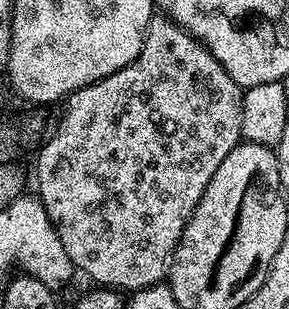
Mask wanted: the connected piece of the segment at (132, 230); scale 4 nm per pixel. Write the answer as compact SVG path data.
M154 16L148 21L148 31L144 33L142 48L136 59L126 64L126 68L68 95L63 103L64 111L60 114L56 131L53 134L51 131L39 147L35 193L40 203L45 206L46 216L49 217L58 240L62 242L67 256L80 274L82 272L86 277L93 278L97 287L117 292L135 292L165 281L172 254L176 251L176 245L180 242L194 208L198 208L198 200L202 200L202 192L206 192L206 184L210 184L210 176L218 172L218 164L222 164L222 160L226 160L226 156L230 156L232 149L242 141L240 133L243 99L244 90L234 80L230 80L230 72L226 72L226 68L222 68L222 64L214 60L212 53L195 36L186 33L178 23L167 16Z

